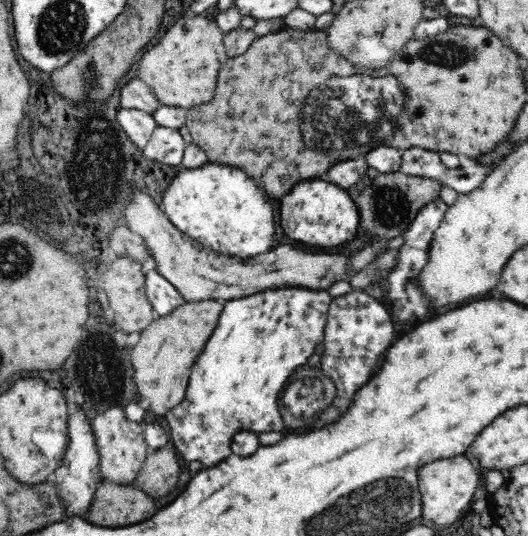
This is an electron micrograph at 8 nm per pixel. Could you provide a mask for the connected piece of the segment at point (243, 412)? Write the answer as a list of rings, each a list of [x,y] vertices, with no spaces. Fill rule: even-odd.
[[[280,287],[225,302],[218,325],[192,369],[183,401],[164,415],[170,427],[170,444],[180,457],[190,462],[200,461],[204,469],[212,468],[230,457],[230,438],[236,431],[285,432],[286,426],[277,408],[279,395],[288,381],[306,365],[316,343],[322,339],[332,299],[328,289]]]

